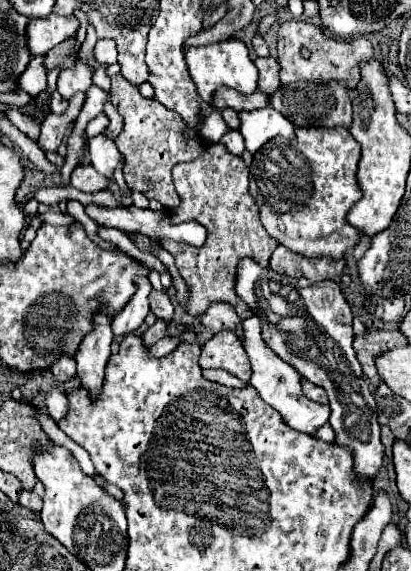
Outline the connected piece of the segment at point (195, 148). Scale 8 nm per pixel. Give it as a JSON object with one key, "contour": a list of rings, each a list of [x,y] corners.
{"contour":[[[116,74],[112,78],[112,90],[110,100],[116,106],[118,114],[124,118],[124,130],[114,140],[120,154],[126,158],[124,162],[124,180],[130,190],[142,192],[148,200],[160,200],[166,210],[172,210],[180,204],[180,198],[172,184],[172,166],[180,162],[192,162],[198,158],[204,150],[204,144],[200,138],[184,140],[184,120],[172,112],[164,110],[164,106],[156,100],[148,100],[140,94],[139,87],[130,84],[124,76]]]}

